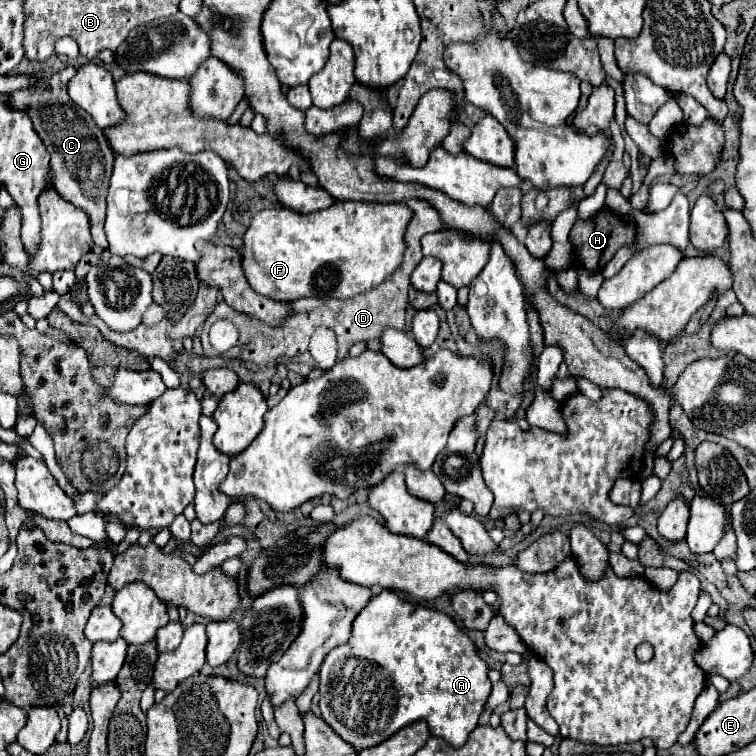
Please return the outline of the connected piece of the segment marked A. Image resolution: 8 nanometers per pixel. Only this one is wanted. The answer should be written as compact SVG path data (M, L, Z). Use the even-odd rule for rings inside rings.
M383 591L373 597L367 607L355 617L351 637L339 647L341 655L365 659L369 663L367 675L333 675L333 651L321 665L319 709L321 717L333 731L345 739L359 753L367 747L383 743L409 723L419 719L429 723L431 735L445 739L451 747L461 747L469 733L477 727L477 719L487 703L491 681L487 677L487 663L479 657L469 635L445 613L401 599L395 591Z

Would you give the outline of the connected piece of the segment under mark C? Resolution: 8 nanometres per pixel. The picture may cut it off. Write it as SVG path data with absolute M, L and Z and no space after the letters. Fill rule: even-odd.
M65 67L57 75L51 75L49 79L43 79L33 87L11 91L7 105L15 111L25 111L31 117L33 129L39 133L43 145L51 153L53 189L63 199L67 199L69 203L73 203L89 215L93 241L99 247L107 249L107 239L103 233L105 195L109 189L115 155L109 149L103 131L95 125L93 117L89 113L83 113L83 109L79 109L67 95L67 81L75 75L75 71L77 67Z

